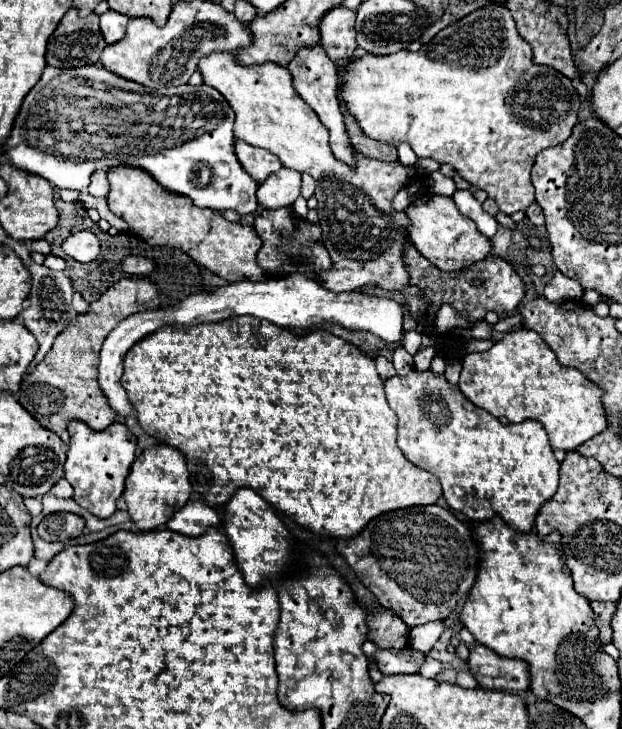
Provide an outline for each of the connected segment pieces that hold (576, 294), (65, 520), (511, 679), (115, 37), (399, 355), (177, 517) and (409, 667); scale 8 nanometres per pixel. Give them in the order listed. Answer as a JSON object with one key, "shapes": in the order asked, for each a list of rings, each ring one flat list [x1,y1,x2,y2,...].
{"shapes":[[[560,270,554,272,554,278,544,288,544,296,550,302,566,302,566,300,580,300,584,294,584,288,576,282,564,276]],[[56,512,42,518,38,536,46,542,66,542,84,532,84,518,70,512]],[[474,646,470,660,470,672,482,688,488,690,506,690,506,692,522,692,528,690,530,674,526,672,524,660,504,658,486,646]],[[108,10,100,16,100,30,102,30,102,36,108,44,114,44,124,36,126,24,128,24,128,18,114,12,114,10]],[[398,348,394,350,394,368,398,376,406,376,408,372,414,370,414,358,404,348]],[[190,500,182,510,178,510,172,516,172,520,168,522,168,528,186,536,202,536,210,526,218,528,220,524,222,524,220,514,214,508,210,508,208,504]],[[404,648,400,652,394,650,376,650,368,656,368,662,376,662,382,676,392,674,416,674,424,662,424,654,414,648]]]}

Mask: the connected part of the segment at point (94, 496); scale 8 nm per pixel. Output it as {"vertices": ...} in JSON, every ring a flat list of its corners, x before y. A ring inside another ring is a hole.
{"vertices":[[70,422,70,444,64,462,66,480,74,488,74,500,98,518,110,518,116,512,116,502,124,492,124,482,130,472,136,454,136,436,124,426,124,422,114,422,106,430,92,430,84,422]]}

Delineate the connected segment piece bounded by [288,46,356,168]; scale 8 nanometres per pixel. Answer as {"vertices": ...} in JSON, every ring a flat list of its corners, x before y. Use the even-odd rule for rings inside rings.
{"vertices":[[314,46,314,48,304,48,298,52,298,56,288,64,288,70,294,78,294,88,296,92,308,102,308,106,318,114,320,122,328,128,330,132,330,148,332,154,342,160,344,164,348,164,350,168,356,166,356,158,354,158,354,148,350,144,346,126,344,126,344,116,340,112,340,104,336,100,336,90,338,90,338,76,336,76,336,64,328,60,326,52,322,46]]}

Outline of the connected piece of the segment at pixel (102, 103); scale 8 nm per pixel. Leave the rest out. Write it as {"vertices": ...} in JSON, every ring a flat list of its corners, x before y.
{"vertices":[[46,66,40,82,24,98,4,154,16,168,38,174,60,190,86,190,96,170,130,166,146,170,166,192,188,196,200,208,232,208,240,214,258,210,258,184,246,176,234,156,234,112,224,96,206,84,152,90,114,76,102,66,66,70]]}

